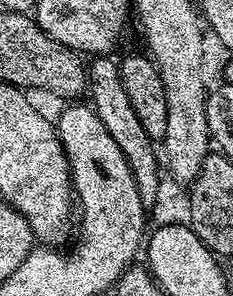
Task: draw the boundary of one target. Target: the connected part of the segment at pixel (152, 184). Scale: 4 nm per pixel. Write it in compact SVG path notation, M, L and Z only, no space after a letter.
M96 57L91 62L86 67L90 84L90 95L92 91L92 99L90 98L91 106L94 108L96 116L102 121L102 125L106 125L106 133L110 133L110 137L114 137L114 141L118 141L118 149L122 149L122 153L134 173L134 181L140 194L140 200L146 205L151 205L155 201L155 194L158 193L159 183L162 178L161 164L156 164L156 153L158 157L158 151L157 148L156 151L152 148L155 147L154 140L148 136L146 129L142 129L141 123L138 122L138 116L134 113L134 108L130 106L130 100L126 97L126 89L122 89L117 60L115 58L112 60L112 57Z

